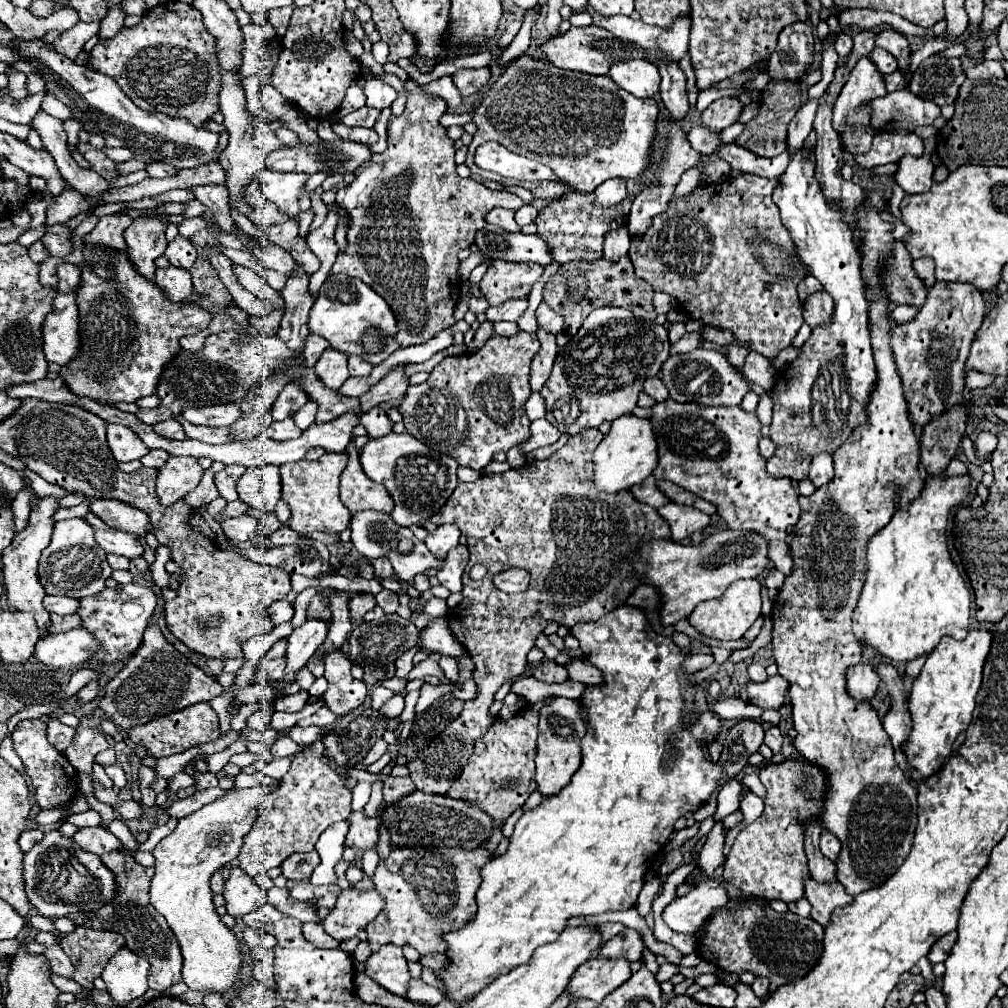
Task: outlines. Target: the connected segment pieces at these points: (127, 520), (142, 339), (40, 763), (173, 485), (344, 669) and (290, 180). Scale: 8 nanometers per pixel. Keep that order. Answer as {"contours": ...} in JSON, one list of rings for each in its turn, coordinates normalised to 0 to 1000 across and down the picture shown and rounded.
{"contours":[[[[91,495],[89,507],[109,523],[129,527],[137,533],[145,529],[145,521],[147,521],[145,509],[141,509],[137,503],[129,499],[123,499],[117,495]]],[[[93,243],[93,253],[99,255],[105,263],[109,263],[113,277],[101,277],[95,273],[95,269],[85,261],[81,263],[79,283],[75,285],[75,303],[79,311],[79,344],[75,354],[62,362],[58,372],[63,376],[65,384],[75,394],[89,394],[103,402],[115,402],[115,400],[135,400],[137,396],[145,392],[153,392],[157,386],[157,378],[165,366],[165,362],[179,350],[179,334],[194,332],[208,322],[210,313],[206,307],[200,307],[196,301],[173,301],[169,299],[161,287],[155,285],[153,279],[141,275],[137,267],[133,267],[133,261],[129,259],[127,247],[107,247],[101,243]]],[[[40,713],[20,715],[16,719],[16,723],[12,725],[12,733],[14,733],[14,745],[20,749],[20,753],[24,757],[24,765],[32,773],[32,779],[34,779],[34,785],[36,785],[36,789],[34,789],[36,799],[40,801],[40,805],[60,801],[63,805],[63,811],[58,816],[63,816],[67,813],[67,809],[65,809],[67,799],[77,789],[75,763],[69,759],[69,755],[67,755],[67,751],[63,747],[60,747],[54,739],[48,737],[48,733],[46,733],[46,717],[42,717]]],[[[169,453],[163,463],[157,465],[155,487],[161,503],[173,501],[185,489],[188,489],[200,475],[200,463],[192,453]]],[[[327,644],[321,648],[321,672],[327,678],[321,693],[323,701],[333,709],[343,709],[351,705],[363,693],[363,678],[351,676],[347,670],[347,654],[339,644]]],[[[260,168],[256,172],[260,189],[264,197],[276,205],[278,211],[286,215],[294,215],[298,211],[296,205],[296,188],[304,182],[306,174],[302,172],[272,172],[268,168]]]]}

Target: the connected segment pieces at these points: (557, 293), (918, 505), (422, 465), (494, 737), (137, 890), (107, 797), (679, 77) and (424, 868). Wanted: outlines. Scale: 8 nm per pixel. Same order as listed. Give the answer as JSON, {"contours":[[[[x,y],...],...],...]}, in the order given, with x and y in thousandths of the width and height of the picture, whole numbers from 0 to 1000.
{"contours":[[[[623,253],[615,255],[613,259],[603,259],[601,255],[595,255],[591,259],[579,259],[579,257],[563,259],[540,283],[540,299],[546,303],[546,307],[550,307],[554,313],[560,314],[560,324],[552,332],[554,344],[560,344],[573,330],[577,318],[585,313],[585,309],[597,303],[619,305],[619,307],[625,307],[631,314],[649,318],[651,309],[647,303],[647,293],[649,293],[649,287],[641,279],[631,275],[629,263]]],[[[919,471],[917,483],[909,495],[903,497],[901,505],[889,503],[885,517],[873,525],[863,537],[859,547],[859,566],[857,580],[851,600],[845,608],[847,628],[855,632],[857,638],[865,640],[875,652],[885,656],[905,656],[915,648],[923,648],[937,630],[946,634],[956,634],[960,628],[962,610],[962,586],[954,574],[950,563],[944,559],[938,543],[938,519],[944,505],[956,501],[962,495],[964,471]]],[[[385,430],[377,436],[367,436],[357,445],[357,459],[371,479],[377,479],[385,485],[391,497],[391,517],[401,523],[427,515],[442,501],[452,485],[454,459],[446,451],[438,451],[417,439],[407,430]]],[[[536,697],[518,701],[508,713],[498,715],[494,713],[478,733],[472,735],[472,743],[456,767],[456,771],[450,775],[444,791],[462,793],[474,797],[482,807],[486,807],[492,814],[492,824],[484,834],[484,842],[490,846],[492,838],[498,832],[498,816],[508,809],[508,805],[524,793],[524,789],[534,781],[530,775],[530,747],[532,747],[532,729],[534,729],[534,705]]],[[[115,842],[107,848],[101,848],[101,856],[105,856],[105,860],[109,860],[113,864],[119,886],[111,896],[89,906],[89,910],[83,914],[83,918],[121,926],[125,930],[125,938],[135,947],[143,949],[151,957],[149,969],[147,969],[149,981],[165,983],[169,977],[181,973],[181,967],[179,967],[181,947],[177,941],[177,934],[173,934],[173,926],[169,926],[169,920],[165,918],[165,912],[147,894],[147,884],[149,884],[149,874],[153,870],[153,862],[137,858],[133,854],[133,850],[127,850],[123,846],[123,842]]],[[[93,773],[93,783],[95,783],[95,793],[97,793],[97,795],[107,797],[107,799],[111,799],[111,801],[115,803],[115,799],[119,797],[119,791],[117,791],[111,783],[101,783],[95,773]]],[[[651,61],[657,82],[655,82],[655,98],[667,110],[669,118],[679,118],[683,112],[683,98],[681,98],[681,76],[673,64],[663,61]]],[[[389,842],[387,850],[383,854],[377,854],[371,872],[373,884],[381,890],[383,898],[375,906],[373,912],[369,912],[363,920],[367,941],[373,943],[379,938],[395,938],[395,939],[411,939],[419,949],[427,945],[444,945],[444,938],[440,934],[440,928],[458,922],[472,910],[472,882],[476,878],[476,862],[480,856],[484,856],[490,848],[484,842]]]]}

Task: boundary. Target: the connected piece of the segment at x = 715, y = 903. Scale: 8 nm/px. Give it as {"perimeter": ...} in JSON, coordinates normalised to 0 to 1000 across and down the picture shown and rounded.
{"perimeter":[[[698,872],[679,890],[671,890],[657,906],[659,916],[667,924],[690,926],[694,918],[702,912],[706,902],[720,898],[722,886],[716,876],[708,872]]]}

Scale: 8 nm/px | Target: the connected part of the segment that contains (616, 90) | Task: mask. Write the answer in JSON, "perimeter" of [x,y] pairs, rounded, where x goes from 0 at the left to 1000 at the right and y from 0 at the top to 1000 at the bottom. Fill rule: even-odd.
{"perimeter":[[[524,55],[516,57],[500,70],[500,74],[490,82],[490,86],[482,92],[480,100],[470,110],[470,122],[474,126],[468,142],[464,144],[464,158],[462,164],[470,168],[480,178],[494,180],[500,184],[516,184],[524,188],[532,197],[548,199],[558,195],[563,189],[573,191],[587,191],[595,182],[601,178],[617,176],[631,180],[639,170],[645,166],[645,152],[651,138],[651,120],[653,120],[655,106],[649,98],[635,98],[627,92],[615,88],[603,74],[583,74],[575,70],[560,70],[542,61],[532,61]],[[482,140],[494,140],[502,148],[510,152],[518,152],[538,164],[548,166],[552,180],[510,180],[500,178],[490,172],[482,172],[470,164],[470,150],[474,144]]]}

